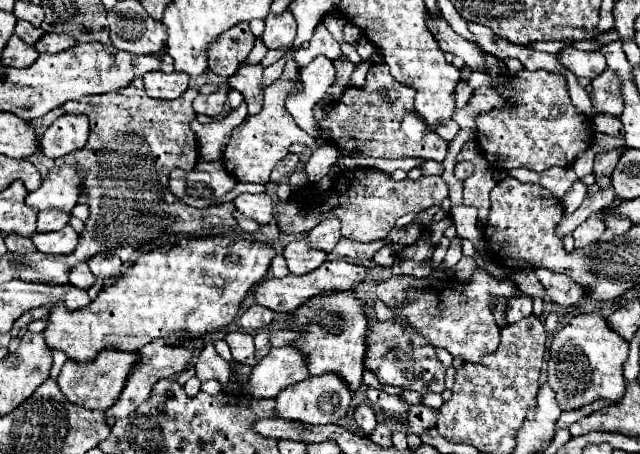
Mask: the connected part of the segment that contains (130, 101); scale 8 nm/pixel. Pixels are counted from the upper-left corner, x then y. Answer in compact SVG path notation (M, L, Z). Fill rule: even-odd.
M138 78L132 86L120 88L116 92L106 92L98 96L82 96L78 100L66 102L60 110L64 114L86 114L90 120L90 138L86 146L78 152L66 154L56 160L58 166L70 164L78 168L84 176L84 192L88 196L90 204L90 216L84 222L84 230L80 232L78 248L70 254L70 264L86 262L94 252L114 252L120 256L122 262L132 262L144 252L154 250L156 246L162 246L164 240L178 236L178 234L190 234L190 222L198 220L198 210L190 212L188 204L182 204L180 200L172 204L162 204L162 200L142 202L142 190L146 188L166 188L166 174L170 174L170 168L182 168L190 170L194 168L198 160L196 152L196 138L190 128L190 122L194 120L196 112L192 108L192 100L198 96L198 90L186 90L178 100L154 100L146 96L142 88L142 80Z

